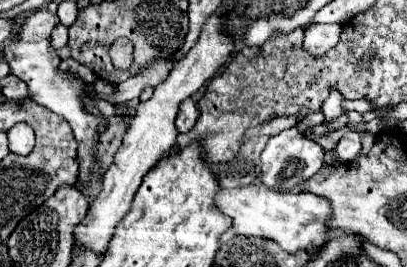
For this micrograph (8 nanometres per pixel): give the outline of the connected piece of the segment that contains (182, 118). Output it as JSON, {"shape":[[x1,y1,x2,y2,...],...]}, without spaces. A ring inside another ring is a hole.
{"shape":[[187,97,187,99,179,105,179,115,177,115,177,129,179,129,179,133,187,133,187,131,195,125,197,117,199,117,199,109,195,107,193,99]]}

